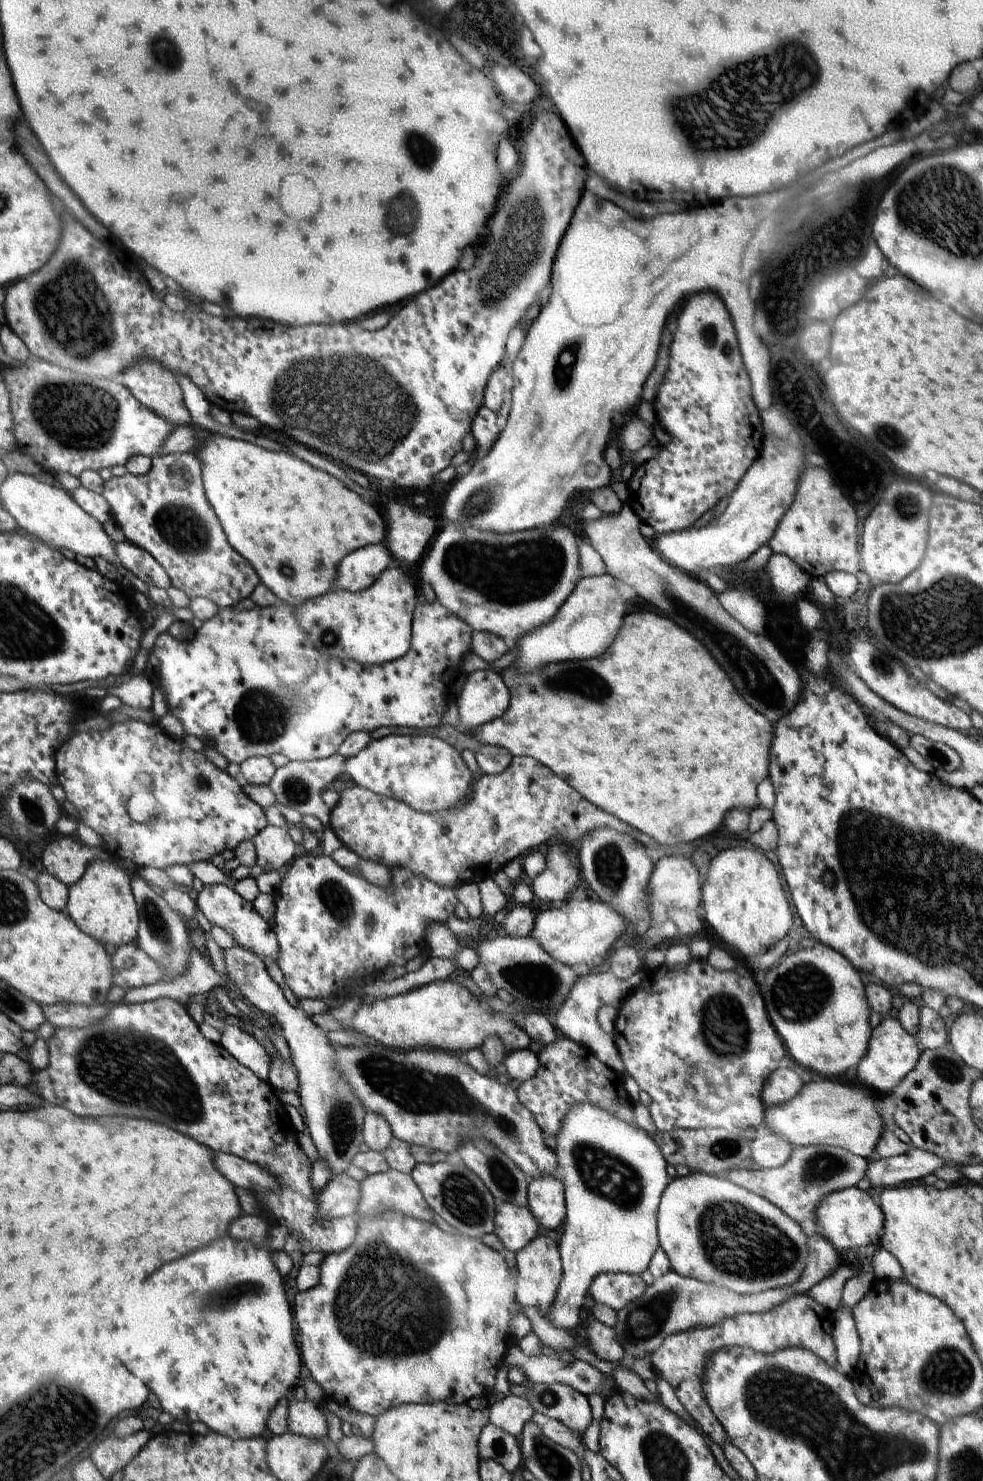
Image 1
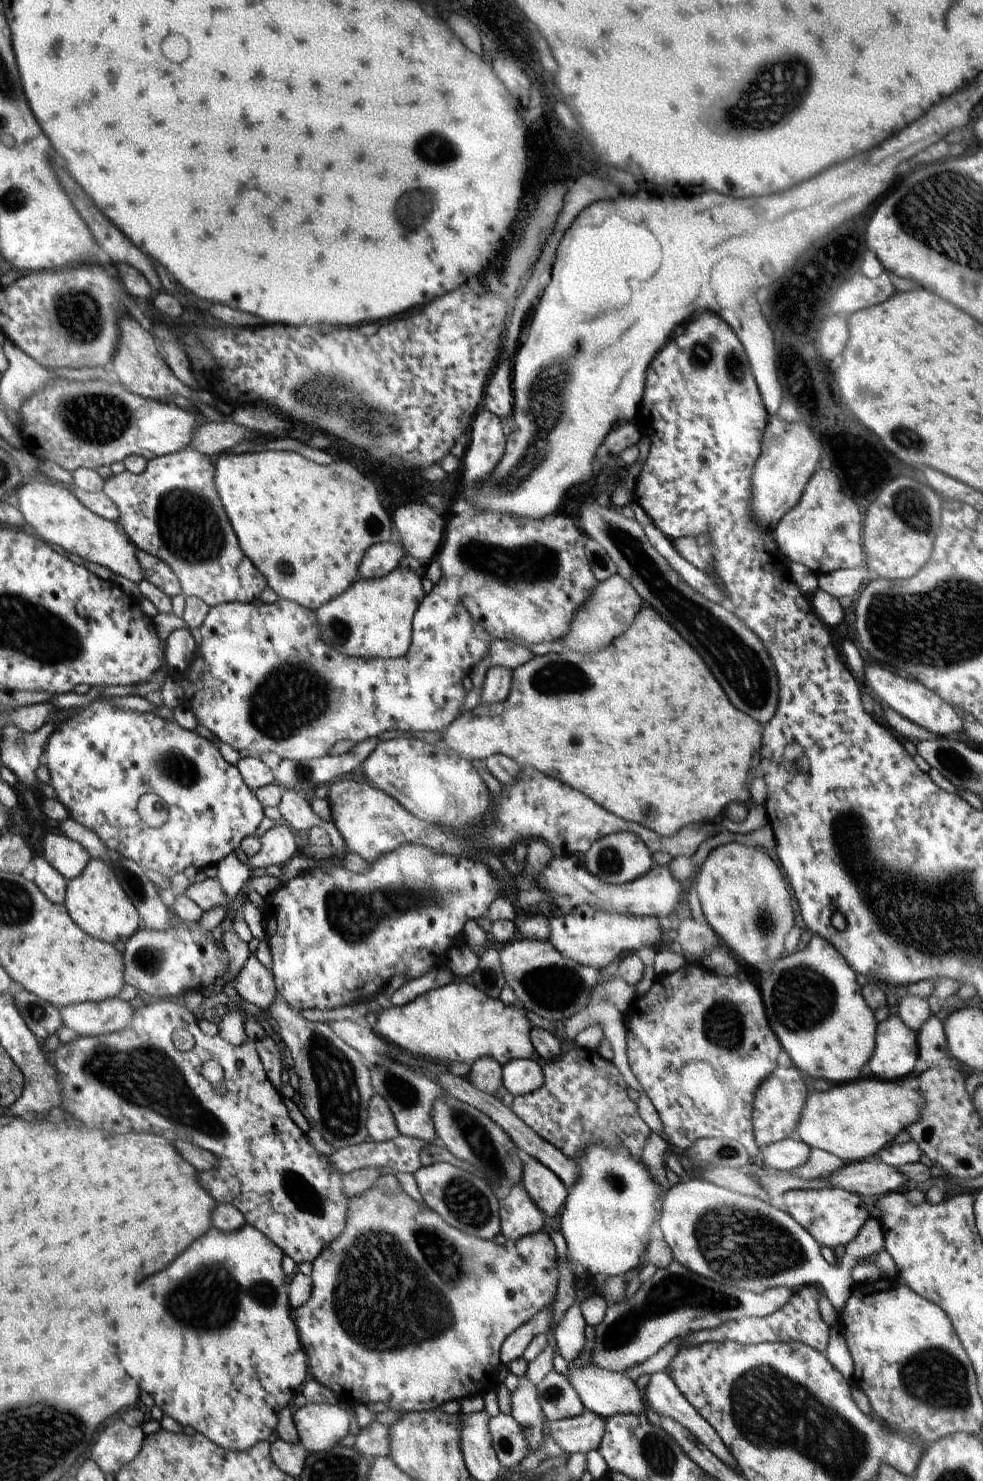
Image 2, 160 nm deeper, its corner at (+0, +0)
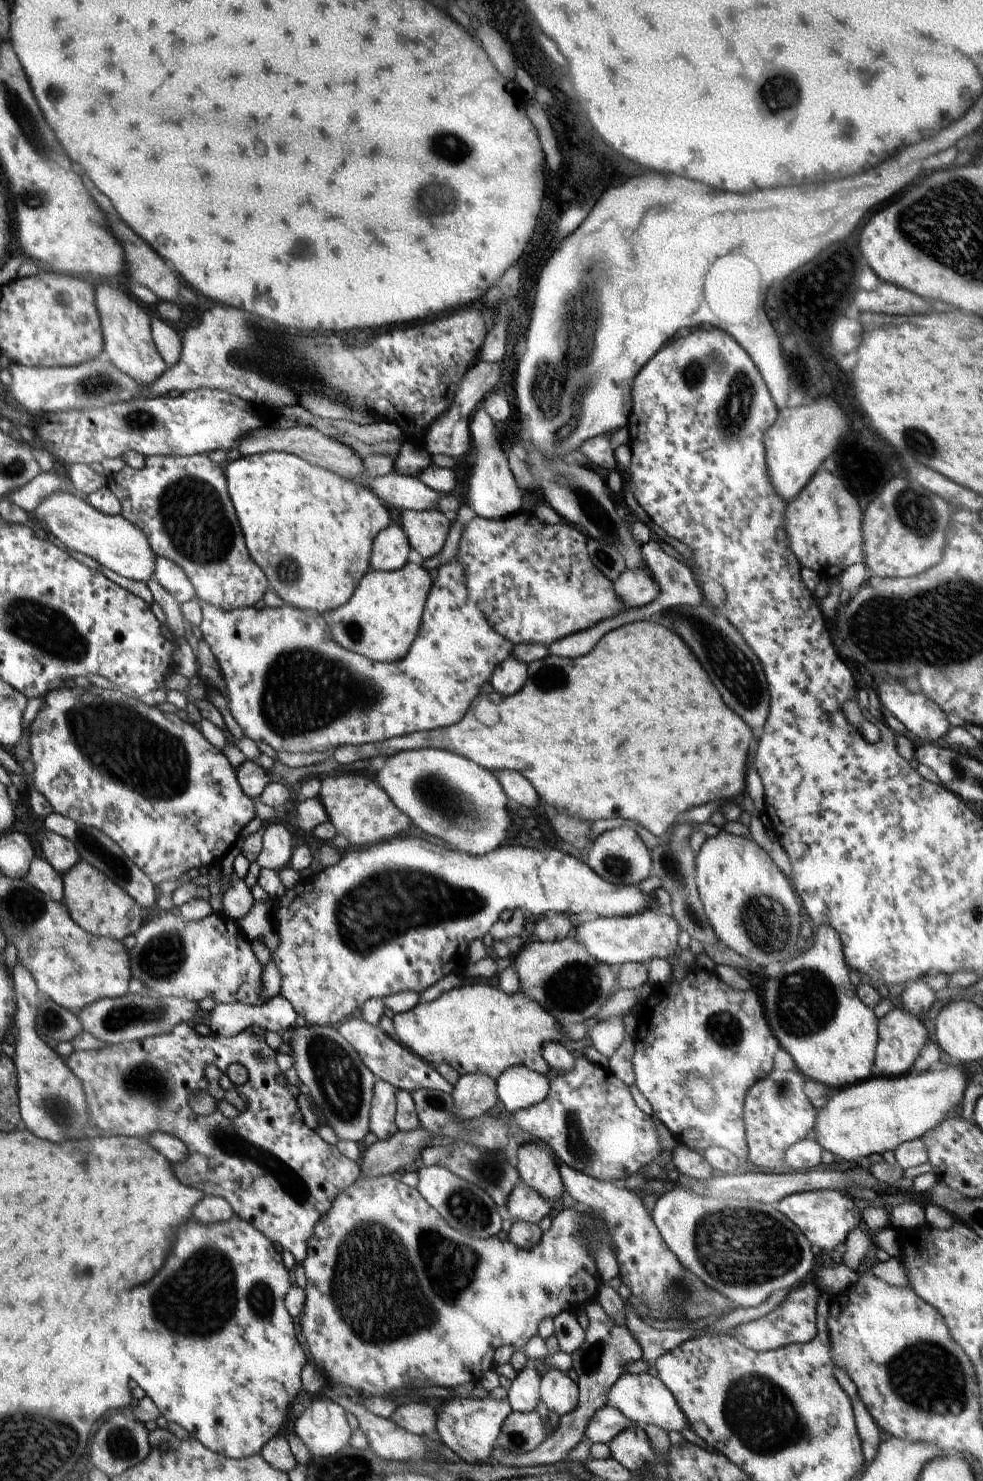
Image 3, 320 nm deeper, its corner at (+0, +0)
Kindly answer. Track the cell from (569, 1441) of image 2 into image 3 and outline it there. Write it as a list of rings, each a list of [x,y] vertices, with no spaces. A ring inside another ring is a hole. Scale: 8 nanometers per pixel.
[[[604,1406],[596,1410],[594,1416],[588,1420],[583,1438],[589,1444],[603,1443],[608,1445],[608,1442],[616,1434],[620,1434],[622,1430],[626,1430],[632,1424],[632,1420],[625,1418],[624,1414],[620,1414],[616,1408]]]

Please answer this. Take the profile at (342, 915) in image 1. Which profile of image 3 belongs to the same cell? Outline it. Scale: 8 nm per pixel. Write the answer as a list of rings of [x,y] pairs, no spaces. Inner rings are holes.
[[[396,836],[380,841],[378,844],[372,844],[366,850],[353,852],[347,849],[346,854],[342,854],[342,858],[334,866],[322,869],[309,879],[301,879],[292,890],[286,889],[284,896],[280,896],[273,906],[272,926],[279,936],[280,942],[272,956],[272,961],[282,976],[280,995],[290,1002],[297,1016],[305,1018],[309,1025],[338,1026],[346,1018],[358,1015],[362,1004],[368,1000],[385,998],[392,994],[398,994],[398,992],[404,992],[404,990],[416,990],[422,994],[427,988],[434,986],[436,982],[449,974],[460,976],[468,964],[470,942],[474,942],[476,938],[483,938],[486,932],[490,931],[492,925],[500,919],[500,914],[504,910],[528,910],[541,918],[553,914],[569,915],[580,912],[592,912],[602,917],[628,917],[650,908],[654,900],[653,894],[643,892],[638,885],[618,887],[616,884],[606,882],[604,878],[600,878],[585,864],[584,858],[577,860],[574,856],[565,854],[555,843],[550,846],[542,846],[542,848],[528,848],[520,843],[513,843],[509,846],[500,846],[484,856],[470,856],[470,854],[446,850],[446,848],[432,844],[432,842],[426,842],[422,838]]]

